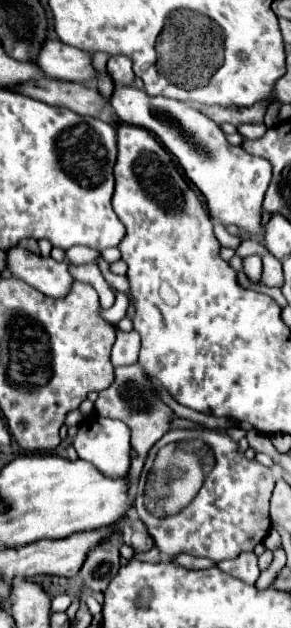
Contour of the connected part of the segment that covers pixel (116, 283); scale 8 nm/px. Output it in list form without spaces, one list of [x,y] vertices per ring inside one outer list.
[[[98,257],[96,265],[100,267],[104,279],[108,281],[108,285],[110,285],[112,289],[116,289],[116,291],[124,291],[124,293],[130,293],[130,291],[128,291],[128,289],[130,289],[130,287],[128,287],[128,279],[126,279],[126,277],[120,277],[120,275],[114,275],[114,273],[110,271],[110,265],[108,265],[102,257]]]

